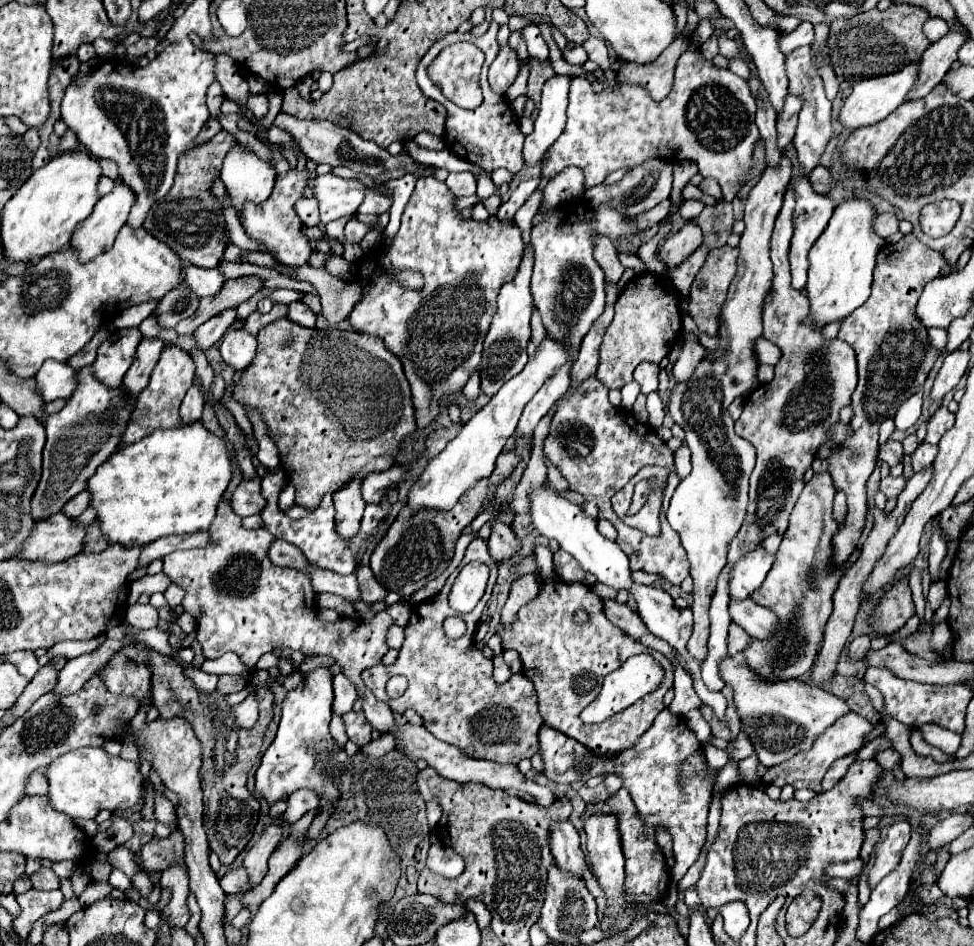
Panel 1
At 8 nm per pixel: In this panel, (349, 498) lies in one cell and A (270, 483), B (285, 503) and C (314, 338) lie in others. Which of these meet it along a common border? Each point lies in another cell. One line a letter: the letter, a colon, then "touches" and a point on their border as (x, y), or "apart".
A: touches (334, 522)
B: apart
C: touches (346, 484)

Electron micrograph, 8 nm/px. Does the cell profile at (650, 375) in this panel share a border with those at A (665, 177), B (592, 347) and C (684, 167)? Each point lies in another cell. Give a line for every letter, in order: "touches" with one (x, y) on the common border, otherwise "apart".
A: apart
B: apart
C: apart

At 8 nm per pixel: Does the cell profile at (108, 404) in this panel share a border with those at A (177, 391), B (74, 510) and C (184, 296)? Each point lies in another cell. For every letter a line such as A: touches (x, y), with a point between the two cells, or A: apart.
A: touches (127, 425)
B: touches (71, 498)
C: apart

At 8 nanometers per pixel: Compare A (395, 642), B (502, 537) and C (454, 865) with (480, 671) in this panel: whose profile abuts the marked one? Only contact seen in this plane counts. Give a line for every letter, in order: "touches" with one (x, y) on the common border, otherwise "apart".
A: touches (404, 638)
B: touches (490, 554)
C: apart

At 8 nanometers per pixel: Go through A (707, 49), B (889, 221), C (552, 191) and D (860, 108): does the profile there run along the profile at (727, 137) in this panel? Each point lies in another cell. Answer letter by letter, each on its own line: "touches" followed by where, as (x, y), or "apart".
A: touches (702, 55)
B: apart
C: touches (573, 166)
D: apart

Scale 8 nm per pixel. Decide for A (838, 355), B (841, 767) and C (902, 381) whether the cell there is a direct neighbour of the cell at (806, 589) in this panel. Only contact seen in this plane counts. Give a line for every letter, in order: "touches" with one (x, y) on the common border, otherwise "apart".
A: touches (793, 508)
B: apart
C: touches (830, 545)

